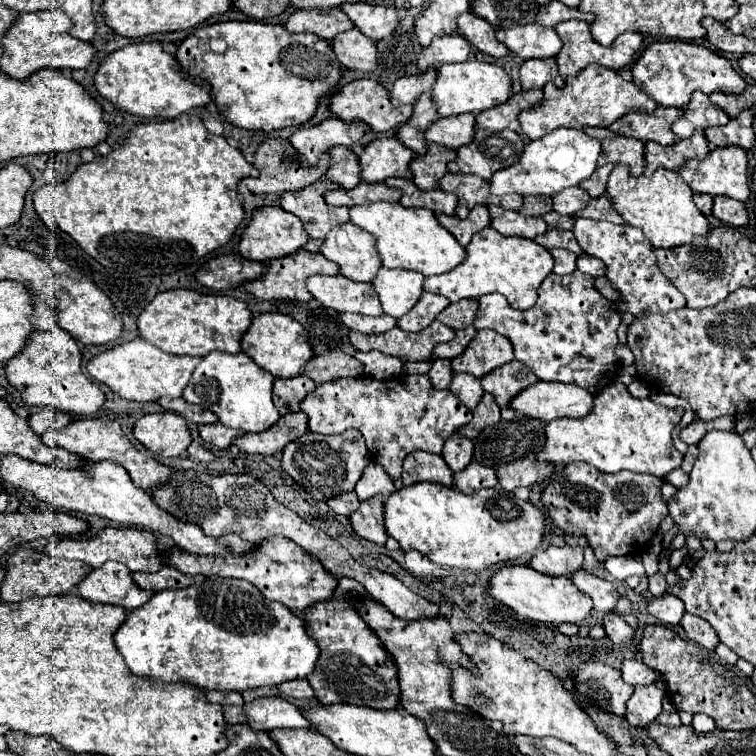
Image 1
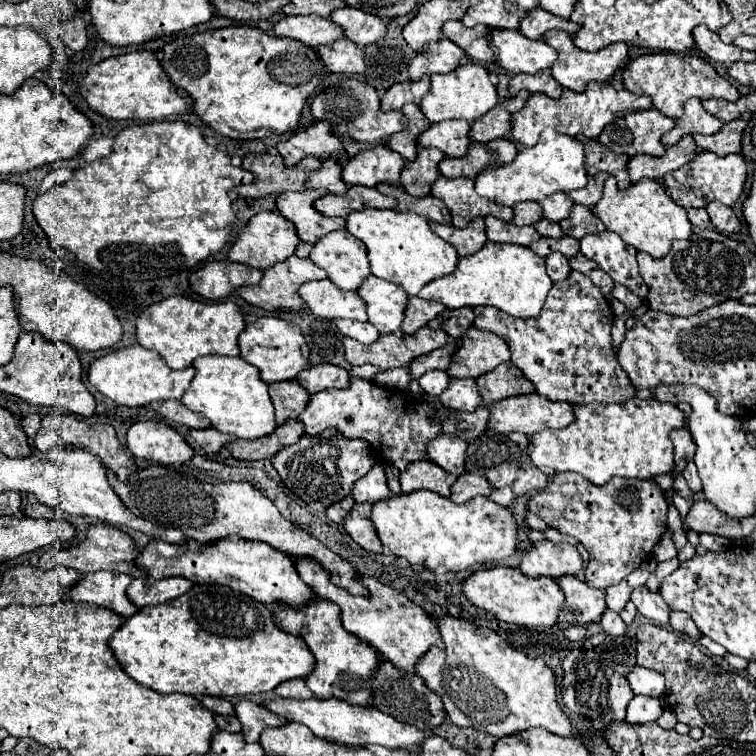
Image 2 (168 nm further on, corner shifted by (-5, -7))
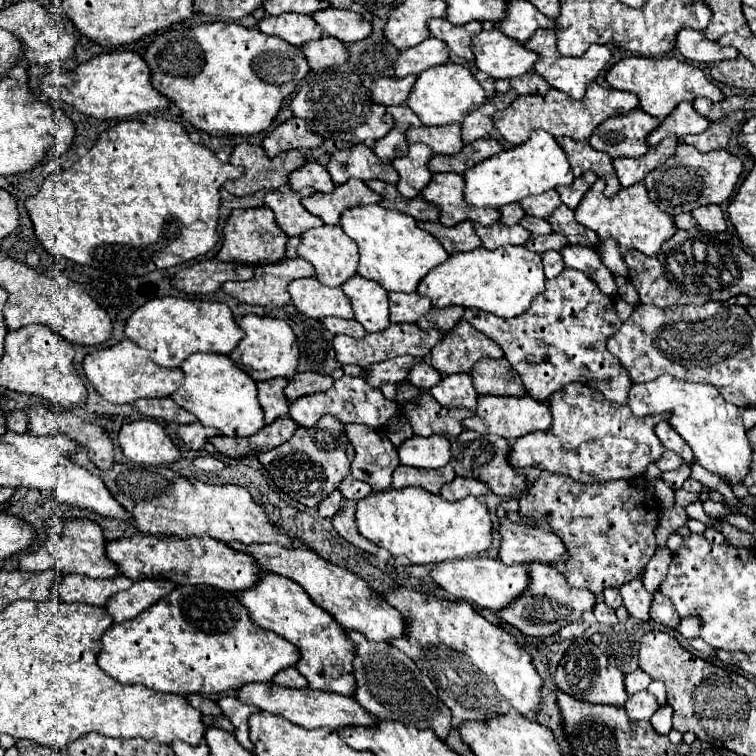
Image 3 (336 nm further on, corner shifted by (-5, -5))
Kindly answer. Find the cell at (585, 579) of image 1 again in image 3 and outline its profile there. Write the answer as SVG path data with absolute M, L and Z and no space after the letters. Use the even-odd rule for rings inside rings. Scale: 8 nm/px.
M532 563L530 573L532 573L532 589L528 589L528 593L524 593L524 597L520 597L520 601L516 601L516 605L512 609L508 609L508 611L504 609L504 611L496 613L500 619L504 619L512 627L520 629L524 635L548 637L548 635L556 633L558 629L578 621L582 617L582 613L594 609L596 595L586 589L570 587L564 573L560 573L556 567Z

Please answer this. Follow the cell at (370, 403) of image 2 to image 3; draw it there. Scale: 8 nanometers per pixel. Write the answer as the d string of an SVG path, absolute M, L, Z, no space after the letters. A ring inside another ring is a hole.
M344 375L342 379L334 381L332 389L322 391L322 393L312 393L304 395L290 405L290 417L300 425L300 427L314 427L316 421L324 415L334 415L338 417L344 425L346 423L358 423L358 425L368 425L372 429L380 429L386 419L392 419L392 415L398 415L398 405L386 397L382 397L380 389L372 387L368 381Z

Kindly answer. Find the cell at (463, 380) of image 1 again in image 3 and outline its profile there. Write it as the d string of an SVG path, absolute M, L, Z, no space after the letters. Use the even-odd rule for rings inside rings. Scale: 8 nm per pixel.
M456 373L456 375L446 375L432 391L432 397L446 409L476 409L476 399L478 393L472 387L472 377L468 373Z

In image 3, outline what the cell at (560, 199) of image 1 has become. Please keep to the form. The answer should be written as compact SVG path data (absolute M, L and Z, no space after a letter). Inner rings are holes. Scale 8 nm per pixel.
M546 191L542 195L536 195L536 197L526 197L524 201L520 201L522 209L526 209L528 215L534 215L534 217L550 217L558 207L560 207L560 195L556 191Z

